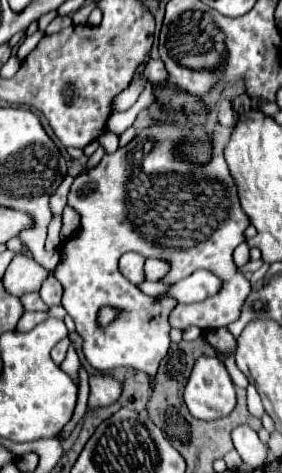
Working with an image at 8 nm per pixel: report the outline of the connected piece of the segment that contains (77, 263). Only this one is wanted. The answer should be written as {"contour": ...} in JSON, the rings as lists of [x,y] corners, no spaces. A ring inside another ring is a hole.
{"contour":[[[217,123],[213,125],[213,133],[215,157],[209,165],[199,167],[177,159],[173,149],[183,137],[183,129],[151,125],[129,145],[103,155],[99,165],[81,171],[73,179],[67,205],[79,213],[81,225],[73,239],[69,237],[61,245],[65,257],[57,263],[55,277],[65,287],[63,307],[73,317],[77,333],[83,337],[83,353],[97,371],[111,371],[125,365],[155,375],[171,343],[167,315],[173,307],[177,329],[189,325],[215,329],[239,317],[251,283],[233,263],[233,249],[245,241],[243,231],[249,219],[241,211],[237,189],[223,159],[223,145],[231,135],[231,127],[221,127]],[[125,251],[167,261],[169,273],[159,281],[177,283],[197,269],[207,269],[217,275],[223,285],[219,293],[201,303],[175,305],[173,299],[155,303],[119,273],[119,257]],[[101,305],[121,309],[121,315],[107,327],[97,327],[95,323]]]}

